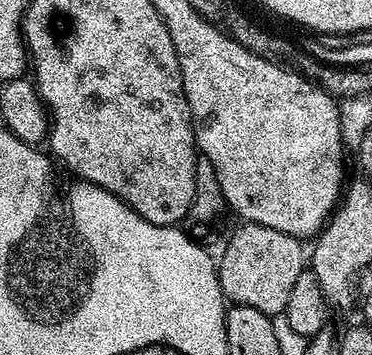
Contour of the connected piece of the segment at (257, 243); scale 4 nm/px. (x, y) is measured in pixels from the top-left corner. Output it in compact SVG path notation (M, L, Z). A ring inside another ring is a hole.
M238 224L238 229L229 237L221 261L217 265L217 278L226 302L243 307L255 307L268 317L284 314L287 298L295 288L299 275L307 269L307 249L298 238L271 227Z

